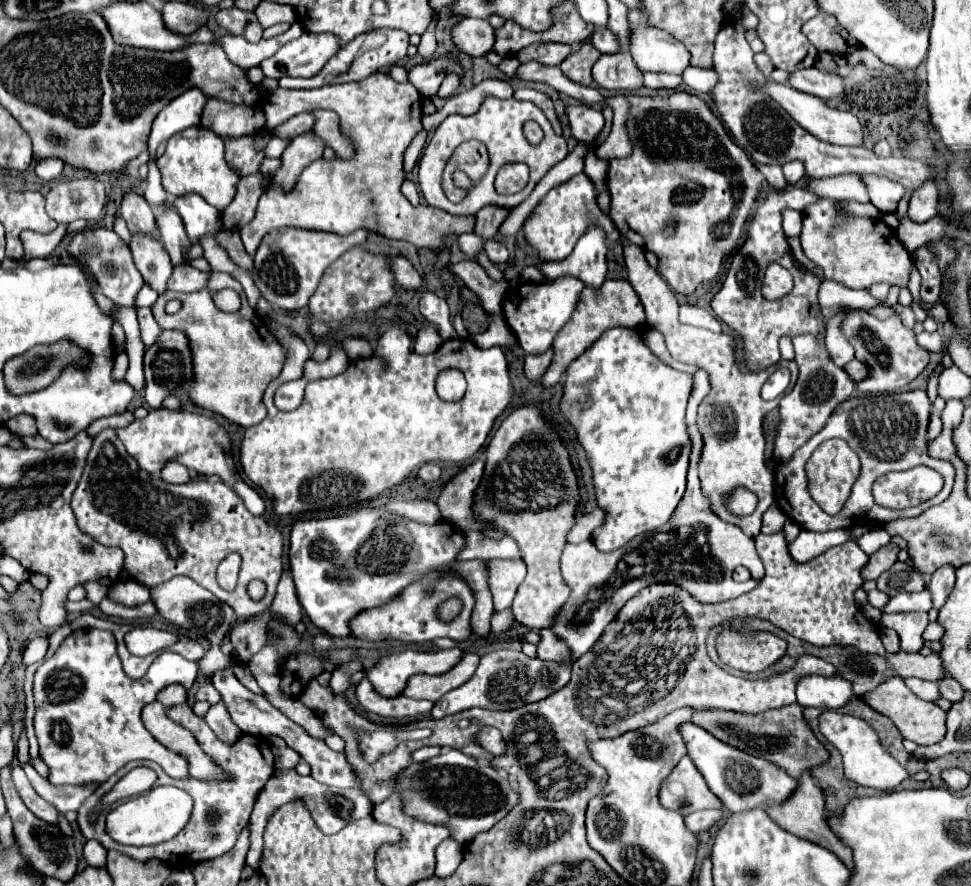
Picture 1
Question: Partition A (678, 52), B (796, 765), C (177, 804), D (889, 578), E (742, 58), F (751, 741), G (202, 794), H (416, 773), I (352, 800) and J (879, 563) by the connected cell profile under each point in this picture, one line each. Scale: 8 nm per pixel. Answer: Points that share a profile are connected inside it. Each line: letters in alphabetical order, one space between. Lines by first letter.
A
B F
C
D
E
G
H
I
J

